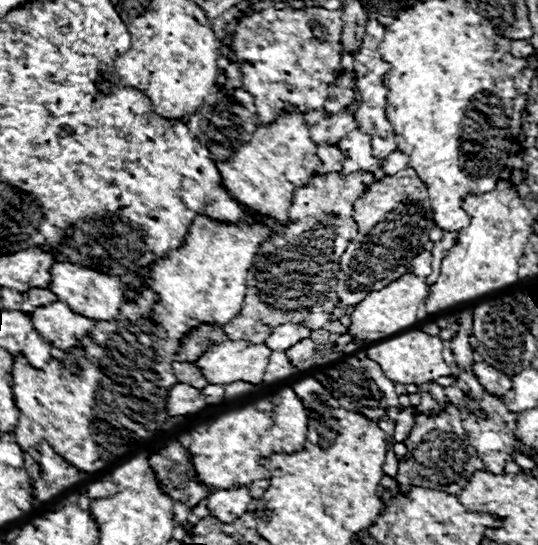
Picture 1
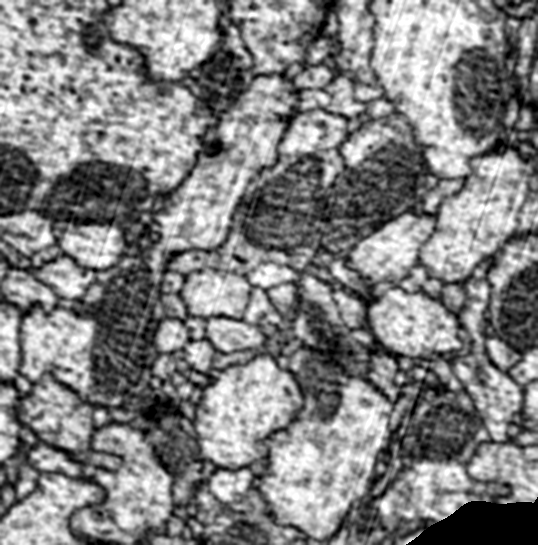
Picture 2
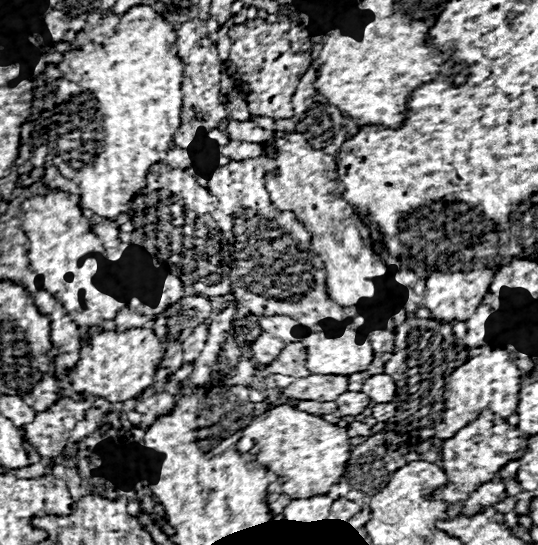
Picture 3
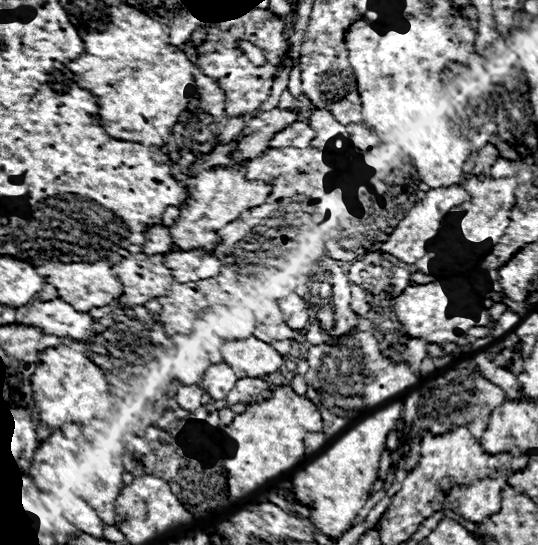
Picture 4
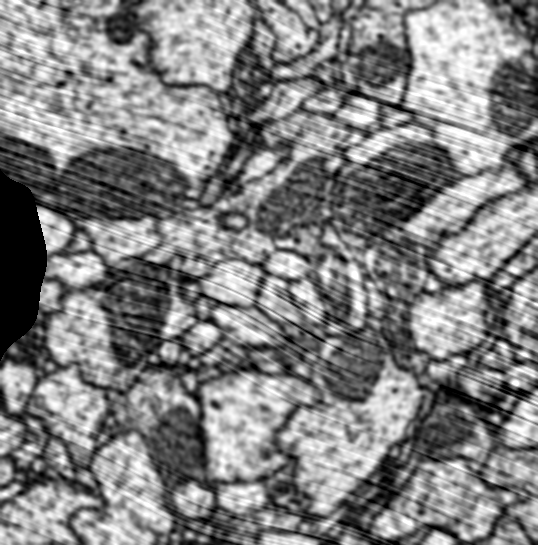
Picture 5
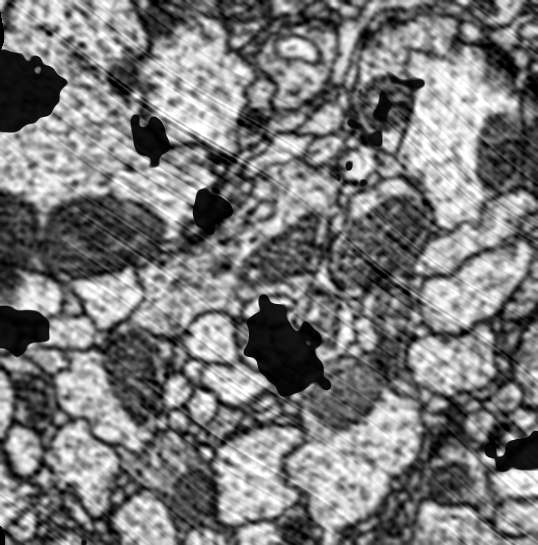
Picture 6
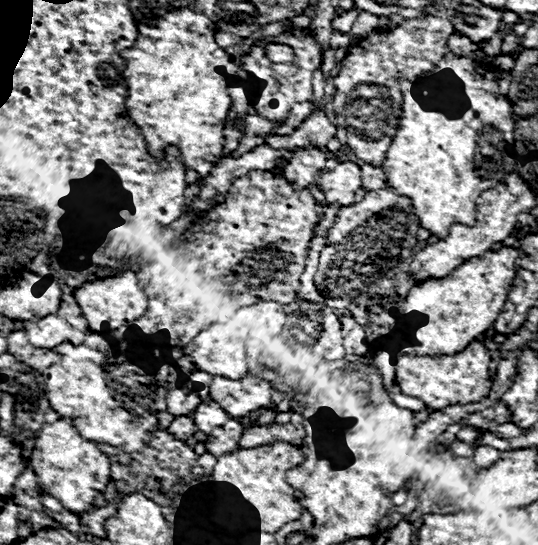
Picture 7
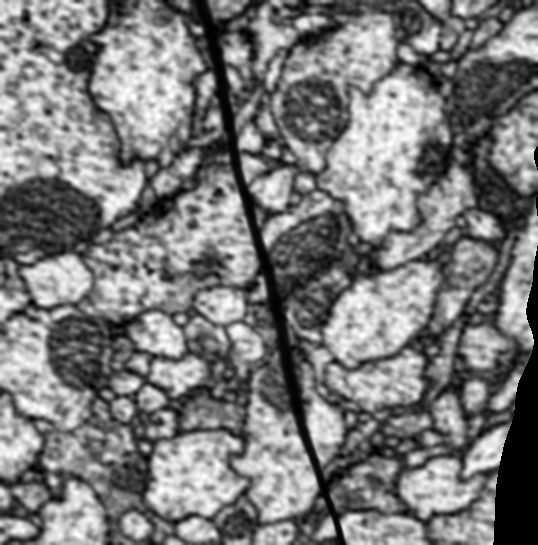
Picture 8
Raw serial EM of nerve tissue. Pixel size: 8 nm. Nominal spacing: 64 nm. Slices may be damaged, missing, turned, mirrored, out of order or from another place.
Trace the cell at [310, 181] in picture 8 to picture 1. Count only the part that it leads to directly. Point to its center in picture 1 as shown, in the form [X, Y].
[396, 162]

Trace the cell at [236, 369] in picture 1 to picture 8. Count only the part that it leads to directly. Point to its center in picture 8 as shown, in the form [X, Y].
[154, 332]

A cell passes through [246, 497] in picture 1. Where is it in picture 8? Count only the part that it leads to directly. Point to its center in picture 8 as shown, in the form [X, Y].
[195, 531]

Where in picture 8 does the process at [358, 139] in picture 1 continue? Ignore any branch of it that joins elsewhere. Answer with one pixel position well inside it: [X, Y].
[272, 192]

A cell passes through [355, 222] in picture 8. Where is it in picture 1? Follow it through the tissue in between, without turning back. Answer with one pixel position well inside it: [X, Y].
[446, 66]

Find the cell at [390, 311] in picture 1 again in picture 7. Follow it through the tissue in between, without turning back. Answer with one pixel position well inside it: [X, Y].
[498, 209]

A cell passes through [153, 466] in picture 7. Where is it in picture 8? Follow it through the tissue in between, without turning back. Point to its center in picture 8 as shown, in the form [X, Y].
[108, 459]

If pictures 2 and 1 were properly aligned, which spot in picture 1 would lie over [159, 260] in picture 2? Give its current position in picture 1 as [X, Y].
[163, 325]

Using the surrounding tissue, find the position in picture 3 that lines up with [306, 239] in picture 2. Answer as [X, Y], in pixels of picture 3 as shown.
[240, 284]

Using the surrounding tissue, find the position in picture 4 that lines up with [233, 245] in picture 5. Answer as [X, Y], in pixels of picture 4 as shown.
[204, 291]

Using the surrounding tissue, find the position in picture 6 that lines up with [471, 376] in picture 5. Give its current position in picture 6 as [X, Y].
[478, 418]

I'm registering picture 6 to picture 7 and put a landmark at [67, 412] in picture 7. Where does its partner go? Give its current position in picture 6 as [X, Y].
[78, 413]

